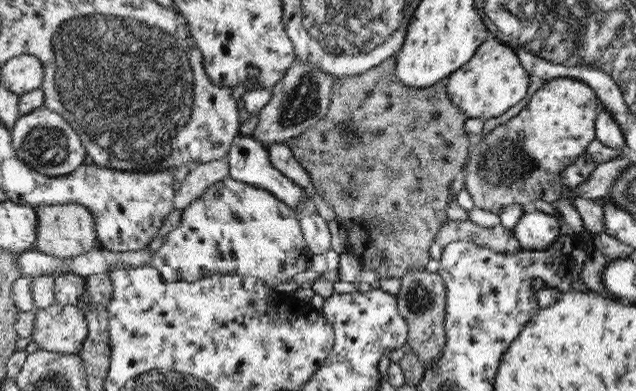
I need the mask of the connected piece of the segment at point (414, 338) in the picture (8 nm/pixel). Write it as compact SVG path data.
M408 270L400 279L397 305L409 327L410 350L416 353L424 366L431 364L442 354L446 346L445 300L446 289L438 273L425 270Z

